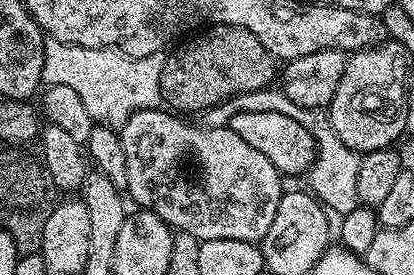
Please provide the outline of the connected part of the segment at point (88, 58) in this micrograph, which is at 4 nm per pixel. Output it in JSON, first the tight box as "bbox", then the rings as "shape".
{"bbox":[44,40,143,123],"shape":[[[49,40],[44,47],[44,77],[48,85],[70,87],[86,103],[88,114],[93,122],[104,123],[108,109],[129,108],[124,96],[136,89],[136,84],[143,79],[141,62],[135,57],[127,57],[117,49],[91,49],[77,45],[63,45],[61,41]]]}

